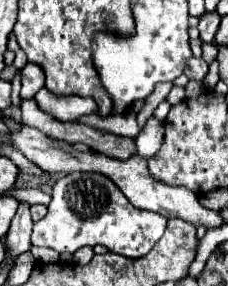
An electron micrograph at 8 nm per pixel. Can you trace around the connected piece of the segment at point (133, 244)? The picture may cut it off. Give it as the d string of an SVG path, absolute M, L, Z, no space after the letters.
M70 173L56 181L46 217L34 223L32 245L50 247L60 255L68 255L84 245L94 247L100 243L118 255L138 259L158 243L166 223L168 219L164 215L136 209L106 175Z

